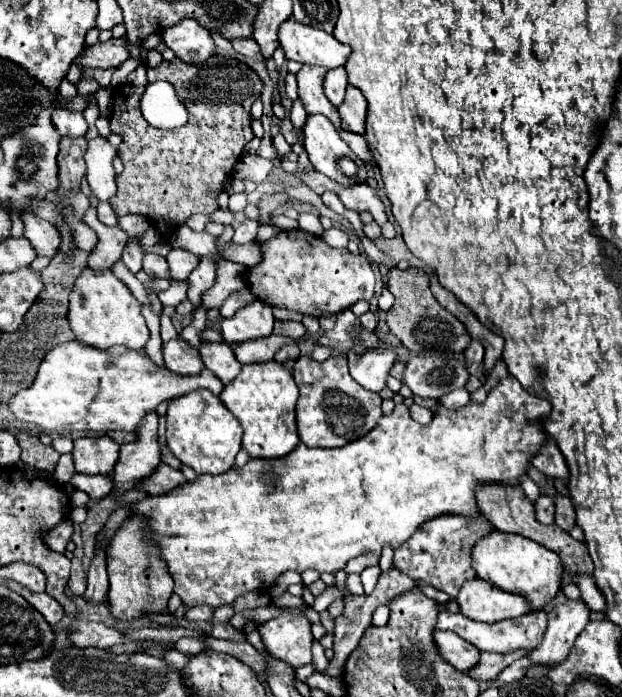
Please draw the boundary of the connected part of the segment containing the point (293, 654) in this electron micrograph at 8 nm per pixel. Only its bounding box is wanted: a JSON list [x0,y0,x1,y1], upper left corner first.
[258,612,314,668]

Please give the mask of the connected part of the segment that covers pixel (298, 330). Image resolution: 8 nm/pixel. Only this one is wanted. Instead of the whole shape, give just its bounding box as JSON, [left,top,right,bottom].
[272,320,304,340]

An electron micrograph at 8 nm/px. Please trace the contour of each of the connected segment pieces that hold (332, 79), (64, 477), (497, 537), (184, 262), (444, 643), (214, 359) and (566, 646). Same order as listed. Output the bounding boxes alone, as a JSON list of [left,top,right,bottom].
[[324,68,346,106],[54,453,76,485],[472,532,564,610],[166,248,200,280],[434,630,480,672],[200,342,242,384],[528,600,590,666]]

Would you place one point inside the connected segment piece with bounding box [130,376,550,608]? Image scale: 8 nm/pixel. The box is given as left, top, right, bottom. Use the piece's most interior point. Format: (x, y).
(221, 536)

